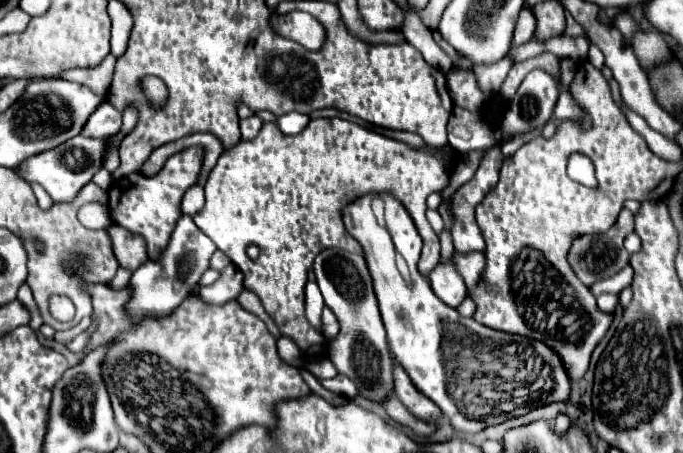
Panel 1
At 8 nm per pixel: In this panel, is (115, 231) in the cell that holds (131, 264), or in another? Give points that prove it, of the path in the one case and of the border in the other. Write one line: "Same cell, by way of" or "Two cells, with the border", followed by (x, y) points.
Same cell, by way of (120, 248)

